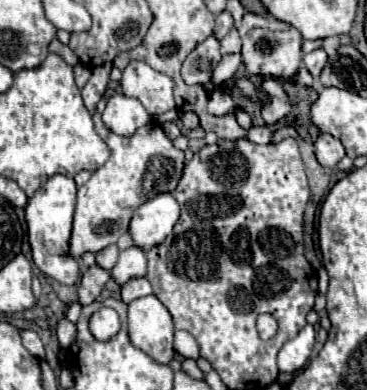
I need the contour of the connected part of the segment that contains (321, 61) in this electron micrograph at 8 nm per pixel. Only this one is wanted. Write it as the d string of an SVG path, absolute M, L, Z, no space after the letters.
M315 49L315 51L311 51L311 53L307 53L303 57L303 63L309 69L309 73L313 75L313 79L317 81L321 71L323 71L323 67L327 65L327 53L323 49Z

